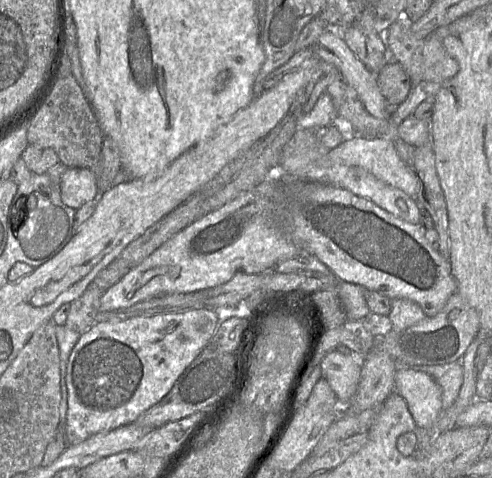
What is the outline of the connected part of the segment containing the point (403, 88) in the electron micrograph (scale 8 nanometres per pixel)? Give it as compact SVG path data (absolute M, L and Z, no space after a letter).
M391 59L376 77L381 93L389 103L399 106L405 101L411 89L411 79L398 62Z

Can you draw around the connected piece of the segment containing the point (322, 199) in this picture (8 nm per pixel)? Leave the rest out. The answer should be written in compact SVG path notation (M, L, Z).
M303 181L293 192L293 203L287 216L286 230L291 240L305 254L316 256L339 281L360 285L364 290L379 292L390 299L416 302L425 315L435 316L457 291L449 259L431 247L422 225L411 224L379 207L370 199L344 188L318 181Z

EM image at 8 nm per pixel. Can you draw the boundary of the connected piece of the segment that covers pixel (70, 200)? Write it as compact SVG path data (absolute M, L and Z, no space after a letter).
M68 167L60 182L60 195L64 204L77 210L92 201L97 194L97 177L92 168Z

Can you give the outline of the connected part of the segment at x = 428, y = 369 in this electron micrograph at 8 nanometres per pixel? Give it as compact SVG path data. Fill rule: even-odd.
M461 360L443 365L424 365L410 367L428 374L442 391L442 409L450 408L456 401L464 381Z

